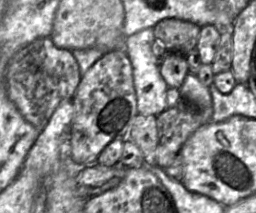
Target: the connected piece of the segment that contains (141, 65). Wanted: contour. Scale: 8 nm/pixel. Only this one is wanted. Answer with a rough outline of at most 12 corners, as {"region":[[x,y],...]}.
{"region":[[153,28],[125,38],[140,115],[167,109]]}

